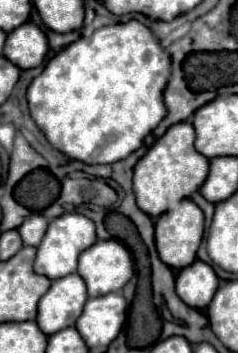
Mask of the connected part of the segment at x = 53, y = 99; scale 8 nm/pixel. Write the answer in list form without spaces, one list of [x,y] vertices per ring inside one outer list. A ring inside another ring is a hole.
[[[129,20],[125,24],[103,26],[89,38],[79,38],[65,46],[31,82],[27,104],[33,122],[41,128],[55,150],[63,152],[71,160],[87,164],[113,164],[135,152],[143,144],[145,136],[153,132],[167,114],[167,108],[163,106],[163,90],[169,74],[171,60],[159,40],[147,26],[137,20]]]

